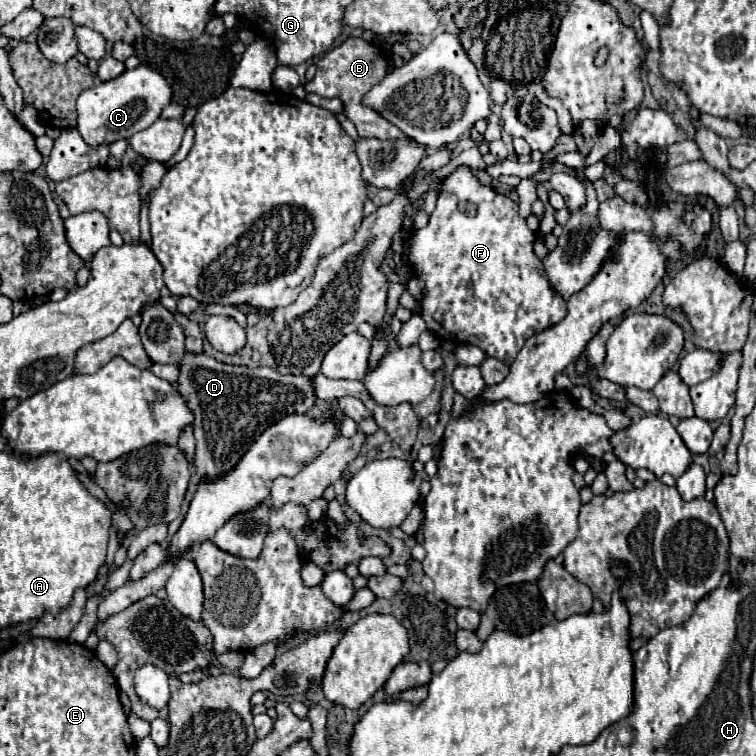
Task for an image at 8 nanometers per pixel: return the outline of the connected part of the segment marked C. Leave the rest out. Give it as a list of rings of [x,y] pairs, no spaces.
[[[139,65],[131,71],[123,71],[119,77],[99,83],[83,91],[77,99],[77,131],[87,145],[113,143],[117,139],[129,139],[133,133],[143,131],[155,119],[159,119],[163,107],[171,103],[171,85],[161,73],[147,65]]]

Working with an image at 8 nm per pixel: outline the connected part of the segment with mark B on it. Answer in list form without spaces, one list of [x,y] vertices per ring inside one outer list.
[[[349,37],[341,45],[337,45],[335,49],[331,49],[323,57],[319,57],[315,61],[315,67],[317,67],[317,73],[315,73],[313,81],[305,83],[305,91],[317,93],[325,99],[333,99],[333,97],[341,99],[343,115],[355,123],[357,133],[361,137],[367,137],[367,139],[377,137],[377,139],[393,139],[393,141],[407,139],[401,129],[391,125],[381,113],[375,113],[375,109],[371,109],[363,103],[363,97],[369,93],[369,89],[373,89],[379,81],[383,81],[383,77],[387,77],[387,73],[395,71],[391,61],[381,53],[381,49],[377,45],[367,43],[361,37]]]

